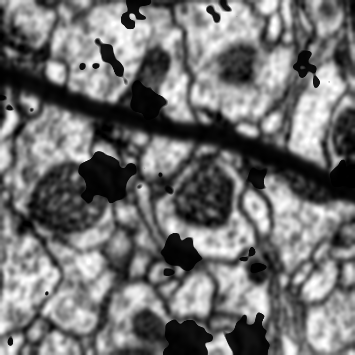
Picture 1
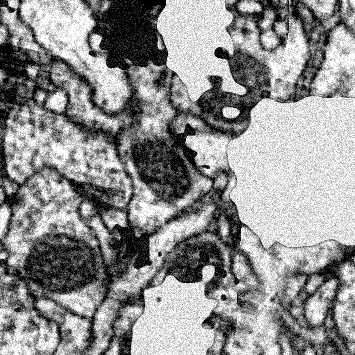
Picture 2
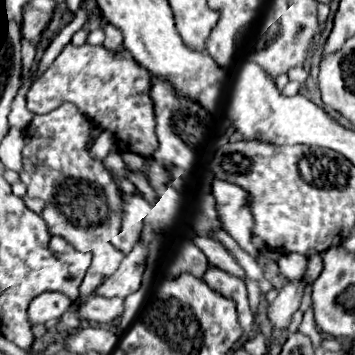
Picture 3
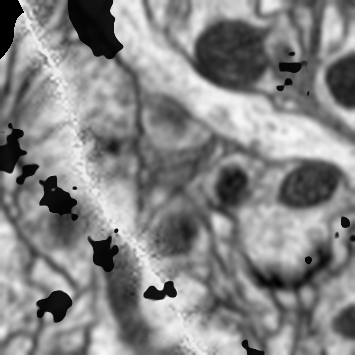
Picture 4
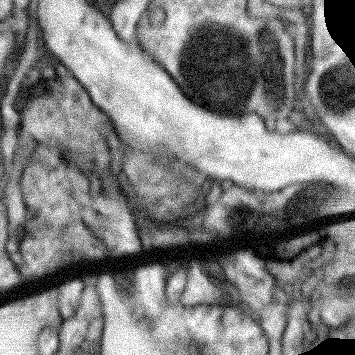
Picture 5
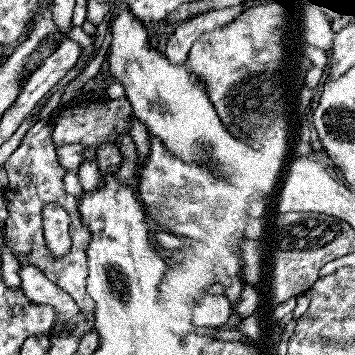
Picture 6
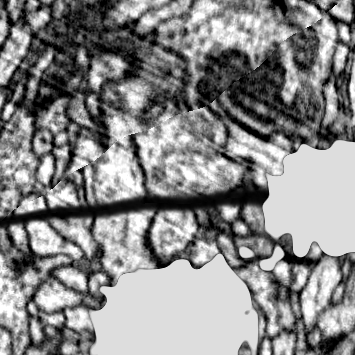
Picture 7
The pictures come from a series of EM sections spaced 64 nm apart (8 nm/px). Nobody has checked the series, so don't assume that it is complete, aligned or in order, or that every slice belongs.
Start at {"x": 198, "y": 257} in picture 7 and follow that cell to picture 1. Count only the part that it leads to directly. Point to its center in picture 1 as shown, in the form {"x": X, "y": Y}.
{"x": 197, "y": 296}

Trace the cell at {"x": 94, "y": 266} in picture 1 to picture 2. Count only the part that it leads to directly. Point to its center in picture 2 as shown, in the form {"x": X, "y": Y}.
{"x": 75, "y": 331}

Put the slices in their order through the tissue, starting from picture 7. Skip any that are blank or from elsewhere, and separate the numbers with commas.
7, 6, 5, 4, 3, 2, 1

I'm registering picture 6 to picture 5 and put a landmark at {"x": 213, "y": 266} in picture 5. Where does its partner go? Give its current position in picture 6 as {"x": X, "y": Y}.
{"x": 243, "y": 324}

